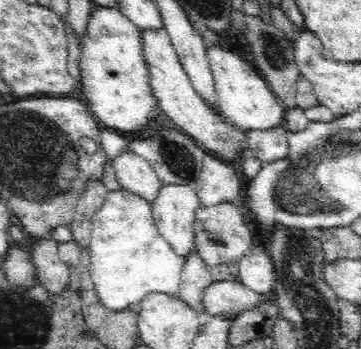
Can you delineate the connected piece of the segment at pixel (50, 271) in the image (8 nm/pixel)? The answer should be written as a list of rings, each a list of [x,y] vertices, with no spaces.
[[[53,238],[40,240],[36,246],[29,246],[29,255],[37,282],[51,296],[61,296],[70,285],[70,266],[58,255],[58,243]]]

